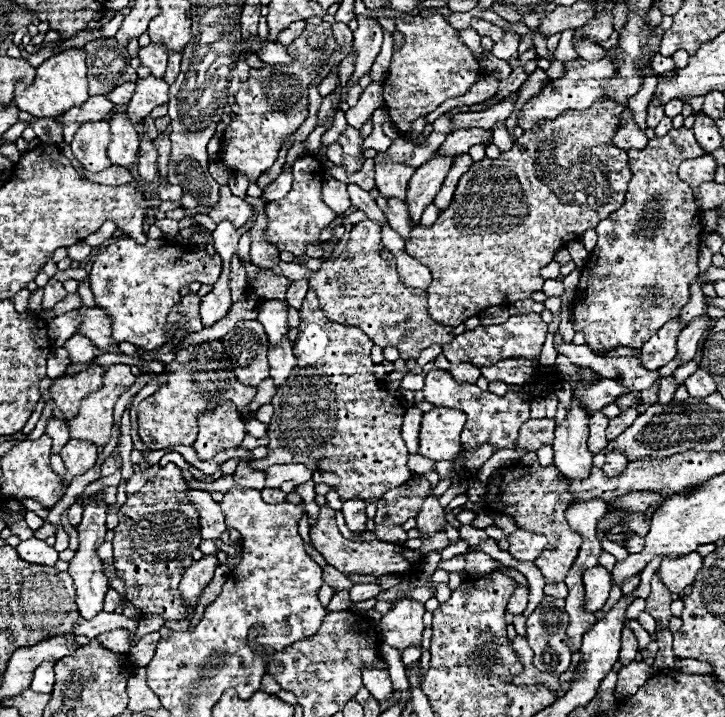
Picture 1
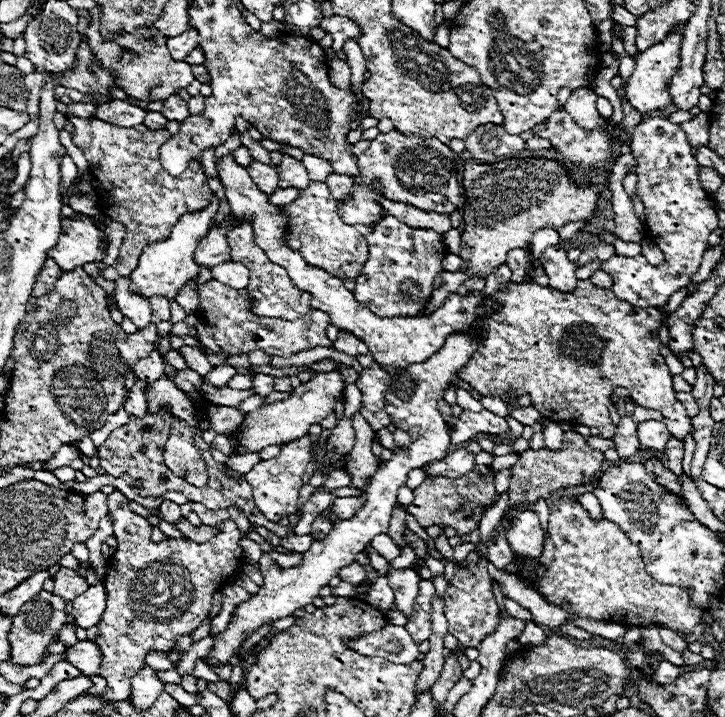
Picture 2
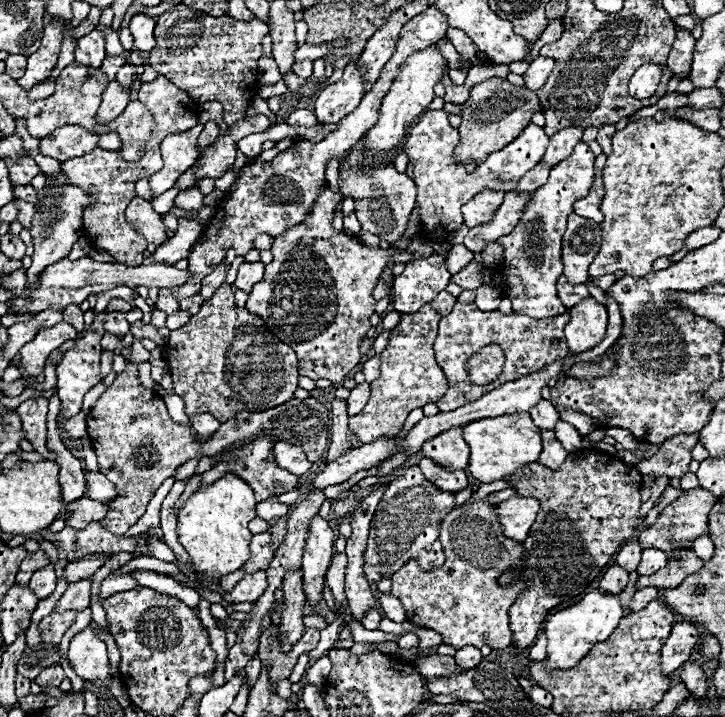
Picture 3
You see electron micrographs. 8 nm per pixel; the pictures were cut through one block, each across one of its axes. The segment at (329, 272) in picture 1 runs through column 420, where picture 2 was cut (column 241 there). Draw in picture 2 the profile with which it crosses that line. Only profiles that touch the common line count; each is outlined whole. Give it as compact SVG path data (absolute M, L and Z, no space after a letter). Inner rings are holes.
M210 280L198 288L200 294L200 318L204 318L210 328L214 330L214 340L222 352L228 356L232 354L248 354L252 350L264 350L274 356L288 358L296 352L312 350L316 346L332 346L326 338L326 326L330 324L330 316L322 310L310 310L304 316L288 322L280 318L264 318L256 316L248 308L248 292L244 289L226 288L224 284Z

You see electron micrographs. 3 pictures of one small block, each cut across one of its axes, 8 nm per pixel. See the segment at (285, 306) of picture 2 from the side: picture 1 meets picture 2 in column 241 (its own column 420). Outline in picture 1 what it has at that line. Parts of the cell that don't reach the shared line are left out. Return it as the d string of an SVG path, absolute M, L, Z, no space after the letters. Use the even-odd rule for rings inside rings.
M596 100L588 110L568 110L564 112L564 116L560 116L558 120L542 120L540 124L536 124L532 130L526 130L516 142L514 146L500 154L496 160L480 160L474 162L474 166L460 178L456 192L454 192L454 200L448 206L448 210L444 210L438 220L430 226L416 226L412 230L410 242L406 244L406 252L416 258L420 264L428 266L434 280L432 284L426 288L428 292L428 312L430 316L444 324L444 326L460 326L462 322L466 322L470 316L480 314L482 310L490 308L490 306L500 306L500 304L510 304L510 302L518 302L518 300L528 300L532 296L532 292L542 290L542 276L540 276L540 268L544 268L546 264L552 262L552 254L560 248L564 248L568 242L578 240L578 236L588 230L588 228L596 228L598 222L610 218L610 214L620 208L620 202L624 202L624 194L626 194L626 186L630 180L630 170L628 170L628 156L624 150L616 148L612 144L612 134L616 132L618 124L620 124L620 114L628 104L616 104L614 100Z

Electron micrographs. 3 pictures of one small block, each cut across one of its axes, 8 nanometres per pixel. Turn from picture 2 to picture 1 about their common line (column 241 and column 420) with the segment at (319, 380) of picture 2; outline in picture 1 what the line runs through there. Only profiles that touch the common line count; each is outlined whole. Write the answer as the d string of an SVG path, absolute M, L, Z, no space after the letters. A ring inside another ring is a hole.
M432 408L424 414L420 426L420 454L434 462L454 460L460 448L460 432L466 416L454 408Z

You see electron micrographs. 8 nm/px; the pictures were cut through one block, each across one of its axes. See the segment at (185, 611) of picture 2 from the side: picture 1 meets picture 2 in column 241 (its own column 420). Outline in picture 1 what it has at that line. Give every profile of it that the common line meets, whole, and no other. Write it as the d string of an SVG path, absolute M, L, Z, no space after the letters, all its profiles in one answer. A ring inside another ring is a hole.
M328 506L320 508L320 518L318 518L318 524L314 526L314 530L310 532L310 540L312 540L314 548L324 556L324 560L330 566L334 566L336 570L340 570L342 574L364 574L364 576L374 576L374 578L380 578L384 574L410 574L412 570L416 570L422 564L422 560L430 552L442 552L448 546L448 538L444 536L444 532L434 532L430 538L420 536L422 546L418 550L410 550L402 544L382 542L382 540L352 542L352 540L346 540L338 532L336 512Z

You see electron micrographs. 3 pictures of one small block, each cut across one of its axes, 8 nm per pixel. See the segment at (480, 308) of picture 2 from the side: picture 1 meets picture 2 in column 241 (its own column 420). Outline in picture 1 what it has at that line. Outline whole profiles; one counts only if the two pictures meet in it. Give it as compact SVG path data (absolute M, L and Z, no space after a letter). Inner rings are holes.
M430 156L420 168L416 168L410 184L408 184L408 198L406 204L410 208L412 220L418 224L422 218L422 212L428 204L434 202L434 196L440 192L440 186L452 168L454 156Z

